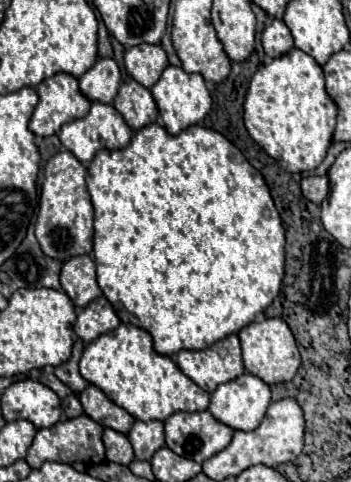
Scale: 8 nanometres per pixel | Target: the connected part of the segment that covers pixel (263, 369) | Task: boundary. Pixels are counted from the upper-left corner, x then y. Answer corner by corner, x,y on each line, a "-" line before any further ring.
264,318
258,322
252,322
244,326
238,332
240,344
242,344
242,360
244,368
264,380
266,384
280,384
290,382
300,366
300,352
296,348
296,340
288,328
288,324
282,318

